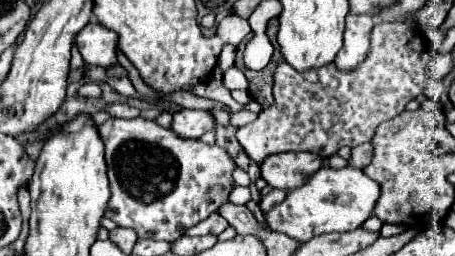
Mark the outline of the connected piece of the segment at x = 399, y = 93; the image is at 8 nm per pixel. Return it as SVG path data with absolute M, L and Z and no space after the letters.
M405 22L377 24L371 32L367 60L353 72L341 72L333 64L311 72L295 72L287 62L275 70L273 106L259 118L237 130L237 140L257 164L277 152L311 152L329 158L339 148L371 142L377 126L401 114L413 98L425 92L433 52L423 36Z

